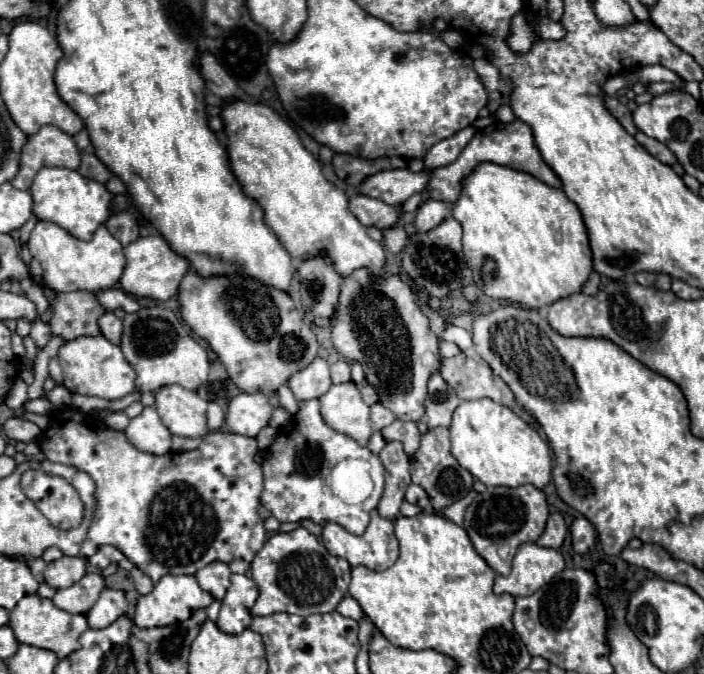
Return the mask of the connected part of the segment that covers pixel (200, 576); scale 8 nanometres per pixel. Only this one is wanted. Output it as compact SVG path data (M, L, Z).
M212 562L196 572L196 580L204 592L214 596L216 600L222 600L228 586L230 586L230 570L224 562Z

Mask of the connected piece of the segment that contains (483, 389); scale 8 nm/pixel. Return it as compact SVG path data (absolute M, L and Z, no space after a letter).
M460 354L460 356L454 356L454 358L444 358L444 360L442 360L442 366L440 366L440 372L442 372L444 380L456 390L456 394L458 394L462 400L490 398L490 400L494 400L494 402L498 402L498 404L502 404L502 406L508 406L512 412L516 412L526 424L534 426L538 432L542 430L540 424L538 424L538 420L536 420L530 412L526 412L526 408L522 408L522 406L514 400L514 392L510 392L510 388L502 382L500 376L496 376L496 374L490 370L490 366L488 366L486 362L482 362L482 360L478 360L478 358L470 358L470 356L466 356L466 354Z

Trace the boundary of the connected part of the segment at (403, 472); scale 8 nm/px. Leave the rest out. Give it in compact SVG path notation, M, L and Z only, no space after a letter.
M388 442L380 452L380 460L386 468L386 488L376 510L382 518L396 520L410 484L410 460L400 442Z

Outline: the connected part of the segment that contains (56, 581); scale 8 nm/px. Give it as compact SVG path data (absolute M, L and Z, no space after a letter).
M62 556L44 570L46 584L52 588L70 588L86 574L86 560L82 556Z

